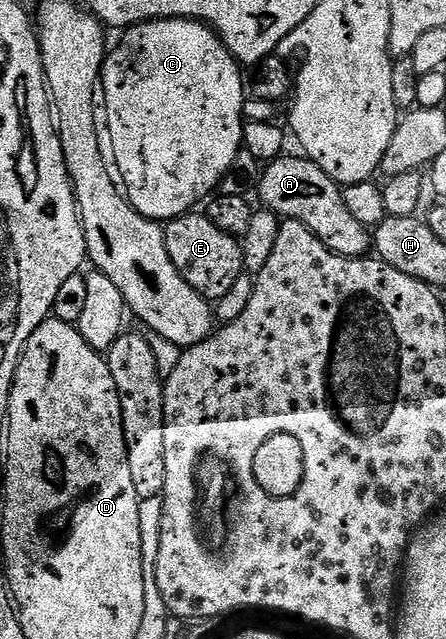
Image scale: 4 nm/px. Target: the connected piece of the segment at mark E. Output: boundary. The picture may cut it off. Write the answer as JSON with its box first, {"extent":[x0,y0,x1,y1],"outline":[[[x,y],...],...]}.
{"extent":[163,210,244,302],"outline":[[[192,210],[176,220],[166,221],[163,233],[165,246],[169,250],[169,258],[173,266],[208,302],[217,302],[233,287],[239,276],[244,275],[243,250],[240,241],[234,236],[225,234],[225,230],[217,230],[213,222],[205,214],[198,216],[198,211]]]}

